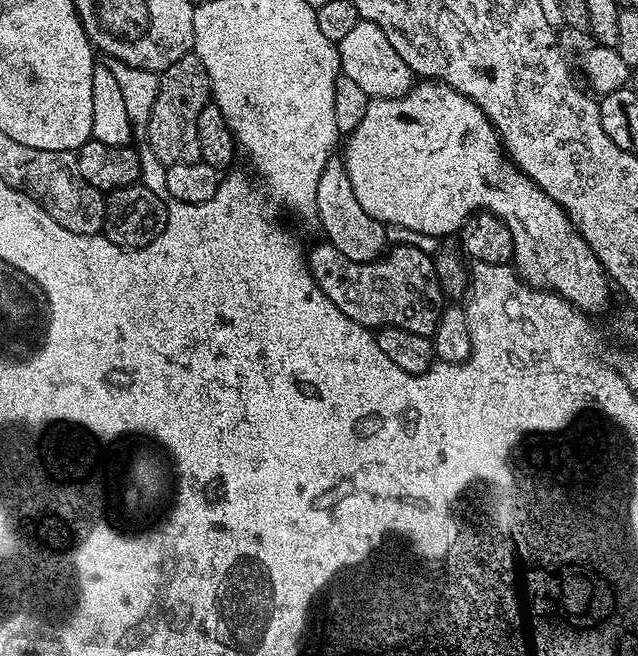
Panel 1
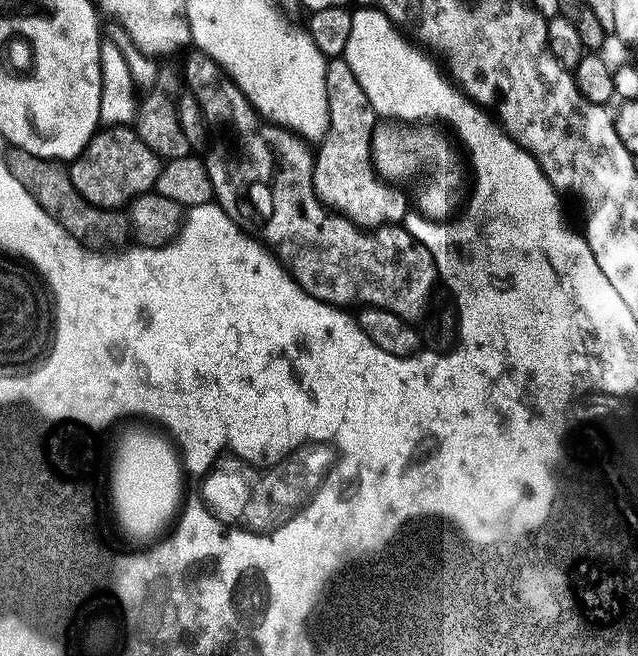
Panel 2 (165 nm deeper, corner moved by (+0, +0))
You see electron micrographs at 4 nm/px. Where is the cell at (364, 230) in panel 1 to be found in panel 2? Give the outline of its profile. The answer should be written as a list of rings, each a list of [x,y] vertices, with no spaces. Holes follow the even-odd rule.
[[[332,58],[328,60],[328,65],[326,66],[326,94],[328,95],[328,129],[326,130],[323,140],[319,141],[318,147],[315,149],[314,163],[312,166],[312,185],[316,191],[316,196],[320,199],[320,203],[323,204],[325,208],[344,216],[345,219],[355,224],[356,227],[361,230],[383,228],[385,224],[400,224],[410,211],[409,199],[407,202],[403,194],[400,193],[403,191],[401,191],[399,187],[381,180],[376,174],[376,168],[372,164],[372,131],[376,129],[378,115],[371,108],[370,101],[366,98],[365,91],[359,86],[359,82],[354,78],[353,71],[350,70],[350,66],[347,65],[347,62],[343,58]]]

